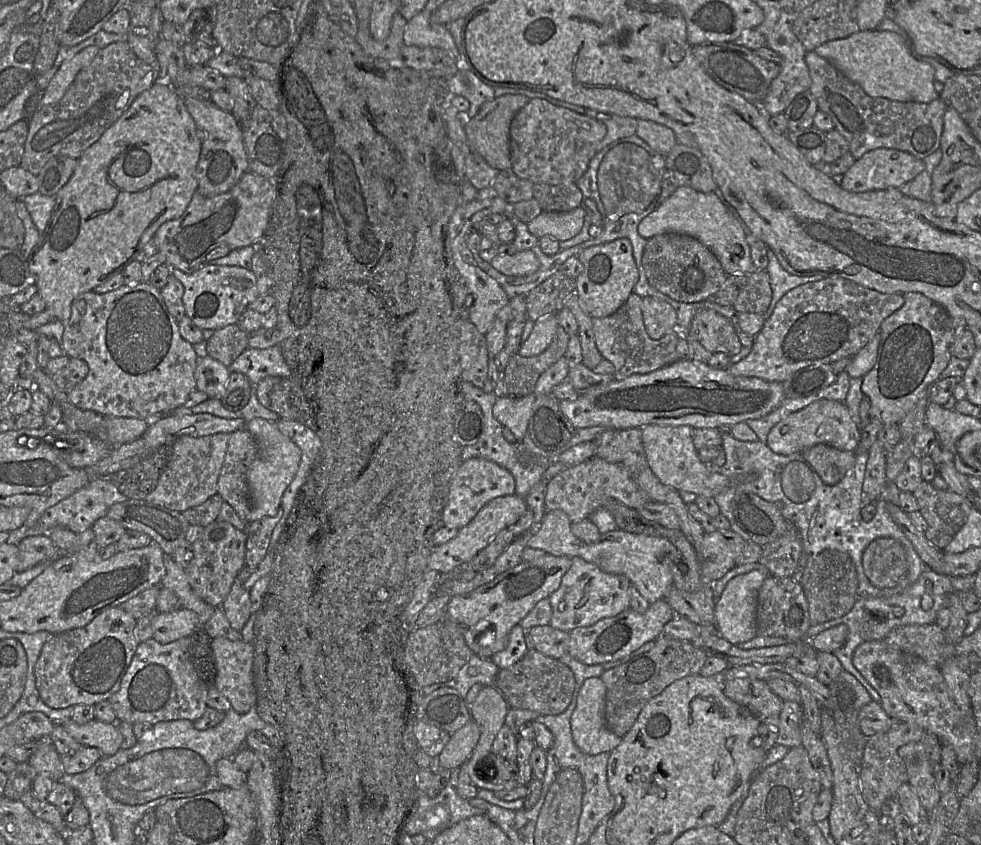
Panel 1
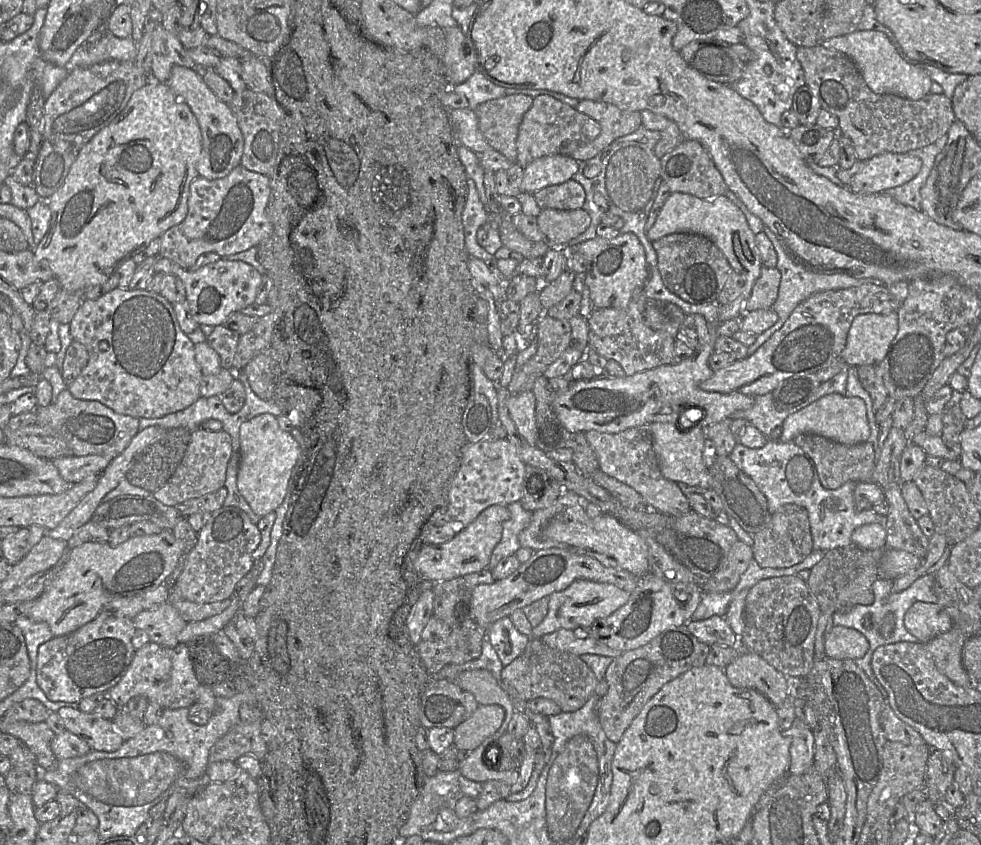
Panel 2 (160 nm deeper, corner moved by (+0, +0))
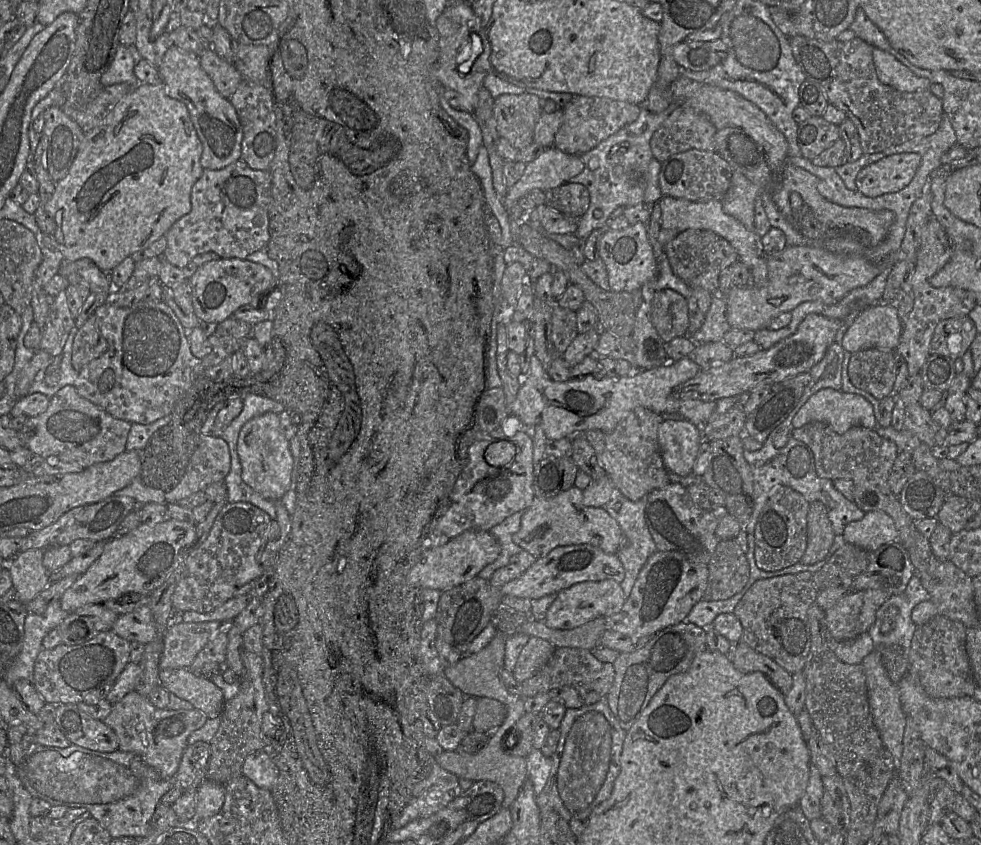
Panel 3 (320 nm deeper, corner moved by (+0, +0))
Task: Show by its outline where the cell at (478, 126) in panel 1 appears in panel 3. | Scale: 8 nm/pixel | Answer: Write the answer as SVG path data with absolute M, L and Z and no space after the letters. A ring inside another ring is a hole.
M506 93L495 98L493 113L500 137L519 150L534 143L535 125L543 112L542 102L531 93Z

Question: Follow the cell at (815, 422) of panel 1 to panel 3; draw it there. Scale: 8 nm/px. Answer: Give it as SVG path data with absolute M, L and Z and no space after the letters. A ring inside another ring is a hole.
M824 388L812 395L798 411L792 427L801 428L810 422L824 422L836 433L843 434L854 426L876 430L872 404L858 394Z

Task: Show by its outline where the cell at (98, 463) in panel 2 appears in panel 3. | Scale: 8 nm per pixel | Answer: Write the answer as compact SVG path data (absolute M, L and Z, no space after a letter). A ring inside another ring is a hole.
M25 446L9 452L19 468L34 476L78 473L84 470L80 465L62 462L55 457L43 458Z

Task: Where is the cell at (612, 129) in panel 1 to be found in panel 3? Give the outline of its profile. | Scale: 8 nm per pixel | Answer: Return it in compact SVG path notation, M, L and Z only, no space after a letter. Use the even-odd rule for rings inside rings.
M573 95L563 106L563 121L555 136L554 146L561 151L582 155L612 134L635 121L641 111L641 105L607 97Z

